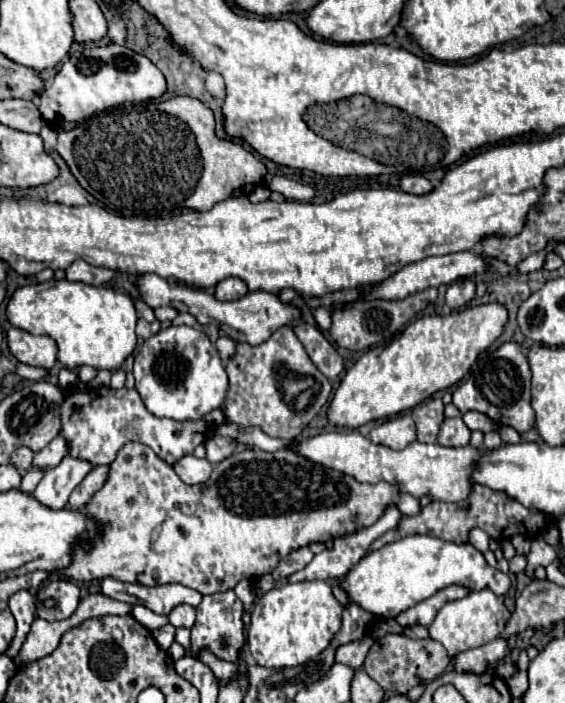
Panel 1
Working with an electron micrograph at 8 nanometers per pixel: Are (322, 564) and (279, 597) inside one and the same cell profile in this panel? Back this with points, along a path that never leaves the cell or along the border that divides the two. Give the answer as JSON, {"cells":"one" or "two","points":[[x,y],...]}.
{"cells":"two","points":[[285,581],[289,583],[298,583],[305,581],[323,580],[331,583]]}

